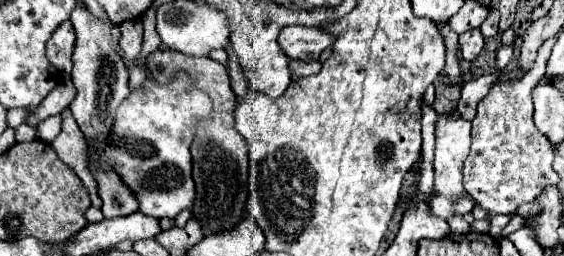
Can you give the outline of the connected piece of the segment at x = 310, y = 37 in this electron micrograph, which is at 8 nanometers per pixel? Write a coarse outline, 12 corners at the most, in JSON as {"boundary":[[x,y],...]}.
{"boundary":[[286,26],[280,48],[290,60],[318,60],[334,44],[320,28]]}

